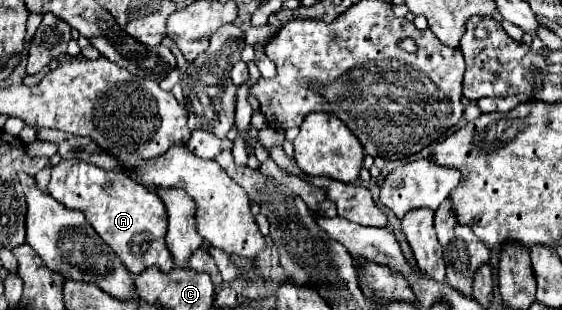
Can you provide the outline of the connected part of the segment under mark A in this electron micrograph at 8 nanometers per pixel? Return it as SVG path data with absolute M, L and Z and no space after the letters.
M62 160L52 168L48 194L52 194L66 208L80 210L132 274L140 274L150 266L156 266L162 272L174 268L172 254L164 240L168 216L160 196L122 170L108 172L82 160Z

